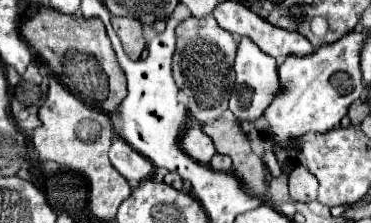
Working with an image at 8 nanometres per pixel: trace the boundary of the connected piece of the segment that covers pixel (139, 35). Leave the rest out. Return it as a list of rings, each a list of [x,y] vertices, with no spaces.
[[[111,17],[111,23],[113,23],[113,29],[123,43],[127,57],[137,61],[145,49],[141,23],[137,19],[131,19],[131,17]]]

